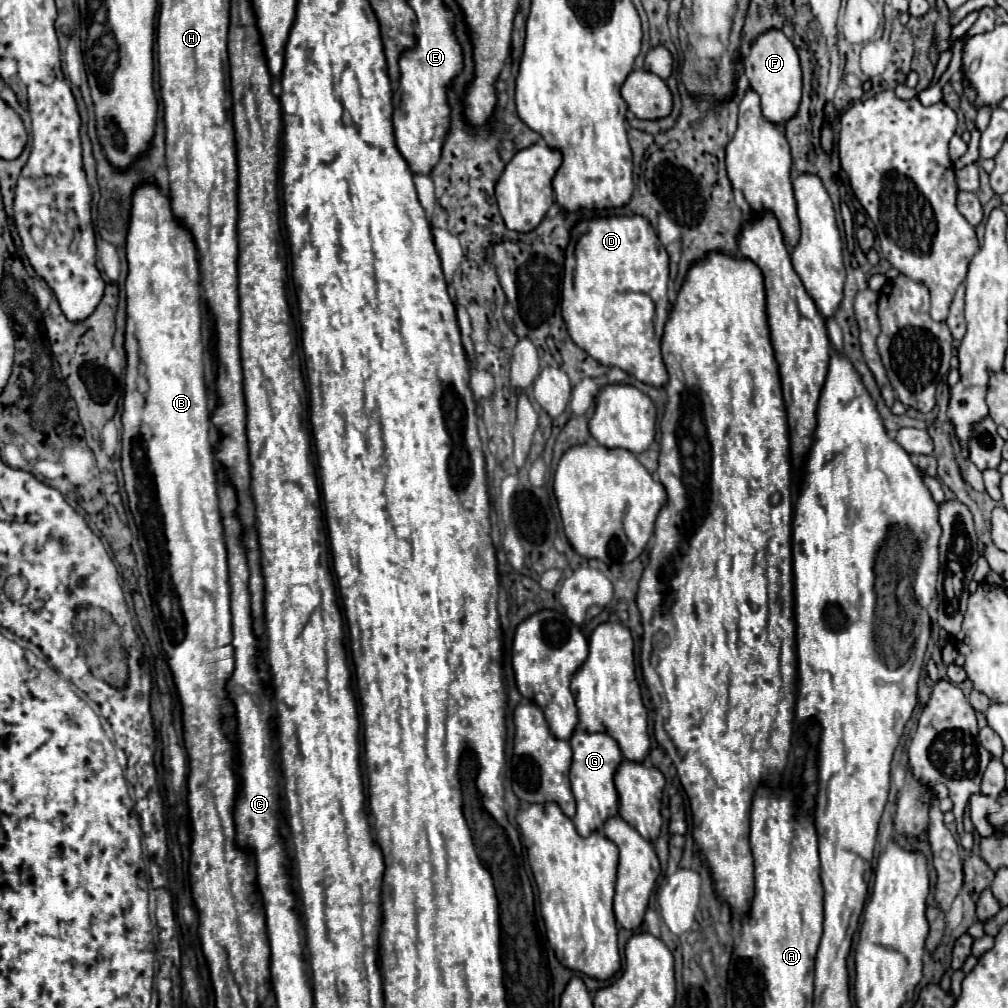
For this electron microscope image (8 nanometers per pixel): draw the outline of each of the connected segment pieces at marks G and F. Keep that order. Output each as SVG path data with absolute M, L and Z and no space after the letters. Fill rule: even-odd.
M574 730L570 738L570 746L574 752L572 766L570 766L570 786L576 798L576 816L574 824L580 836L588 836L594 830L600 830L608 816L618 814L618 796L614 788L614 772L616 764L620 764L622 754L616 740L606 732L586 732Z
M776 28L766 30L752 42L752 46L744 58L744 72L748 76L750 86L760 96L762 114L766 120L770 120L774 124L782 124L796 114L800 96L802 96L800 60L798 60L798 52L796 52L792 40L782 30L776 30Z

